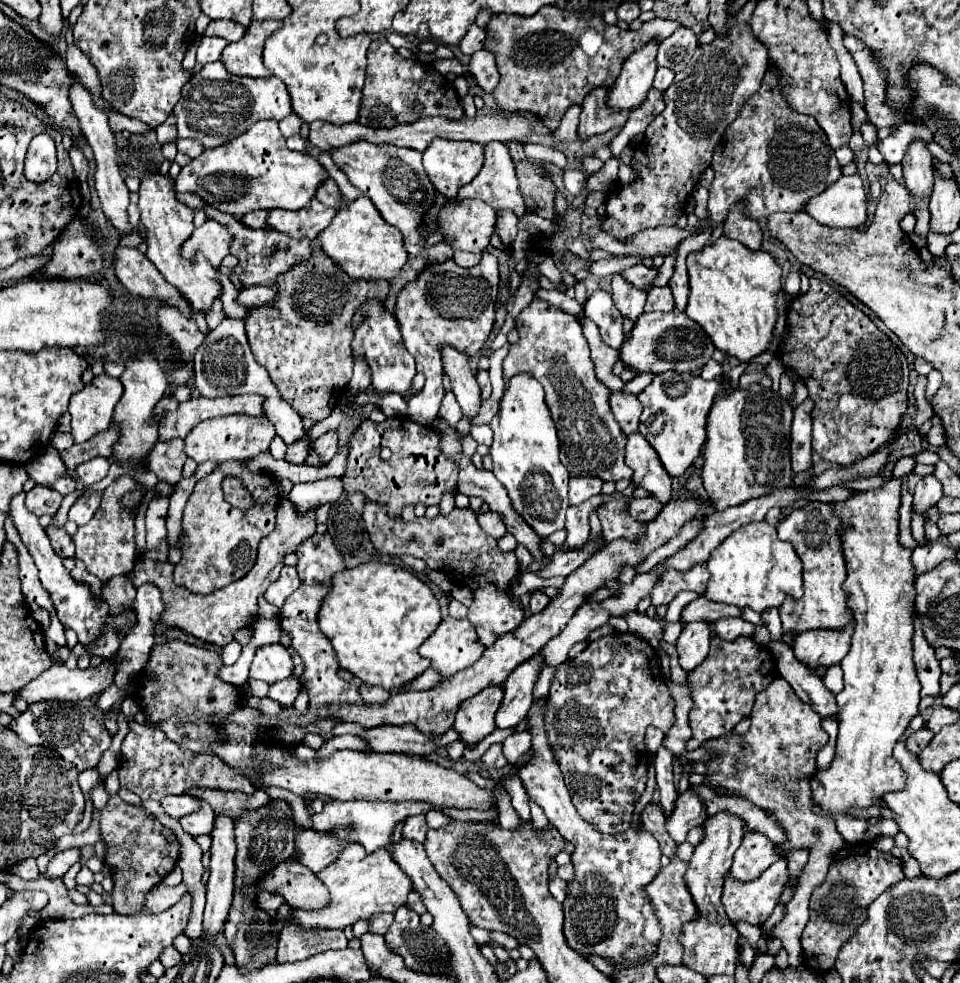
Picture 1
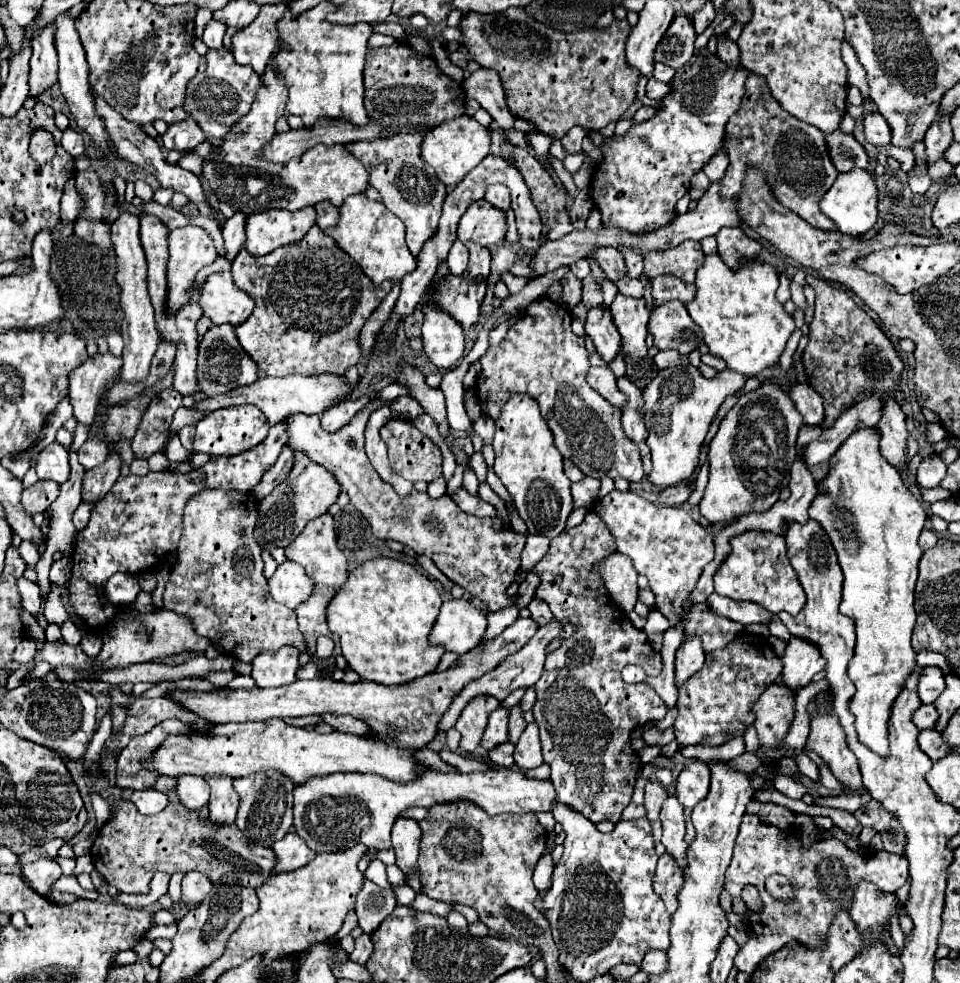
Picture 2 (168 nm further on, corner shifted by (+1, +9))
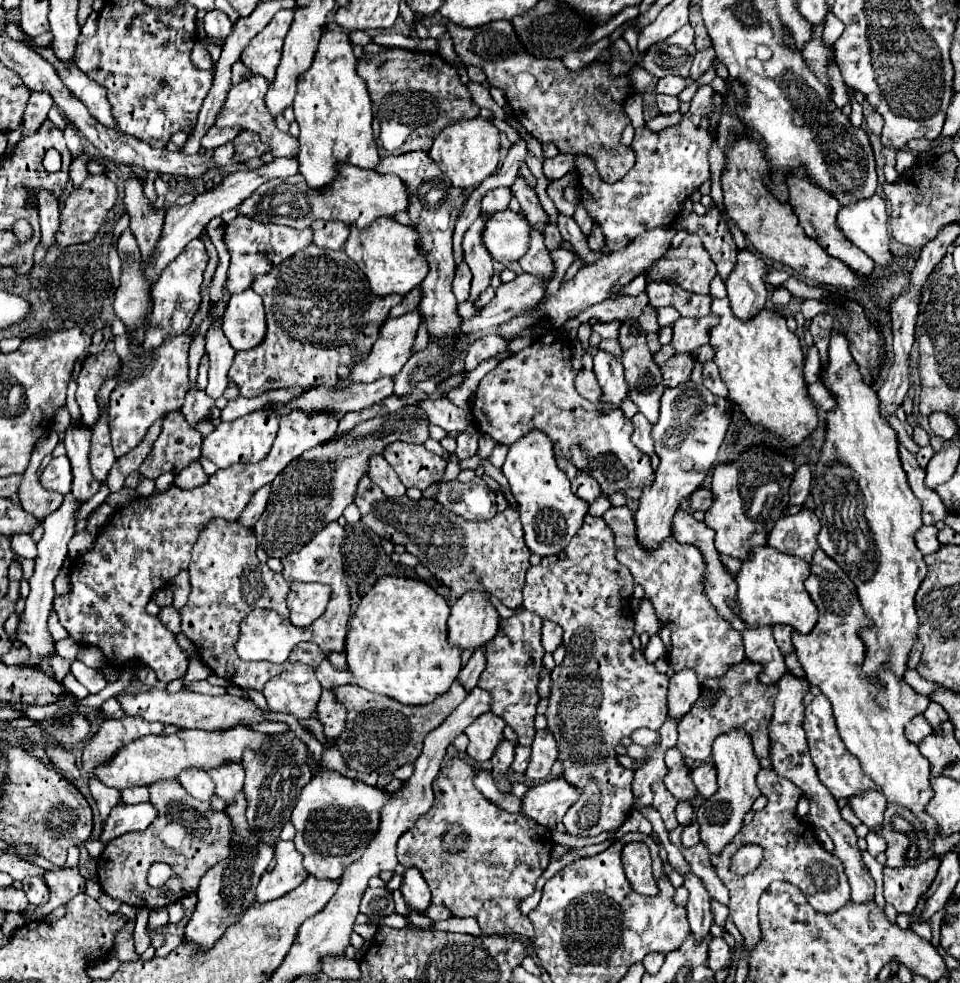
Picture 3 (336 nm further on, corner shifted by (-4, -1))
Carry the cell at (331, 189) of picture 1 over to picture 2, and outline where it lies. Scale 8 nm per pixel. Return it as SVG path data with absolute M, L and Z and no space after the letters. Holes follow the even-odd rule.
M329 202L317 204L315 206L315 212L317 212L317 226L321 230L327 230L327 228L337 226L337 222L339 222L339 210L335 206L331 206Z

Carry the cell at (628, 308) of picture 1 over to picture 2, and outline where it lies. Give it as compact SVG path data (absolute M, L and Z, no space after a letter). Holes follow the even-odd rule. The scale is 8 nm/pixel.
M617 294L611 304L611 316L621 334L623 358L627 364L625 374L627 378L633 378L633 382L637 382L637 388L643 390L659 374L659 368L655 366L655 362L651 362L647 352L649 348L645 346L649 322L645 300Z

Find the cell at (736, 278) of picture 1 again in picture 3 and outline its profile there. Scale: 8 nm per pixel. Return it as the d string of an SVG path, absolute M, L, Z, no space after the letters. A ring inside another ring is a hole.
M714 298L714 300L712 300L712 314L718 316L718 324L710 330L710 346L712 346L714 352L716 352L716 354L714 354L714 362L716 362L716 366L720 368L720 376L722 376L722 380L724 380L726 388L728 388L728 398L730 398L734 404L738 404L738 408L748 416L748 420L750 420L758 430L760 430L760 428L766 428L766 430L776 432L776 434L784 440L786 446L796 446L796 444L800 444L800 442L816 428L816 424L818 424L818 414L816 414L816 406L812 404L812 400L810 400L808 394L806 394L806 382L804 382L804 378L802 378L804 352L802 352L800 340L798 340L798 336L796 336L794 332L788 330L784 314L782 314L780 310L776 310L776 308L762 308L756 316L752 316L752 318L748 318L748 320L738 320L738 318L734 316L732 308L730 308L730 300L728 300L728 298L722 298L722 300L720 300L720 298Z

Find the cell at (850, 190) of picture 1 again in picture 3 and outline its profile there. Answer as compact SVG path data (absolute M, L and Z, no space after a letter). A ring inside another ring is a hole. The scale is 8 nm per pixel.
M880 194L842 206L836 222L844 236L864 250L876 264L886 266L892 260L888 248L888 214Z

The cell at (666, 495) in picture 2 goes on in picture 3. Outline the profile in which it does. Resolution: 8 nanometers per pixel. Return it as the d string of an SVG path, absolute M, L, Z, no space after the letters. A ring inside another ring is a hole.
M700 487L690 496L690 506L693 510L706 512L712 505L711 491Z

